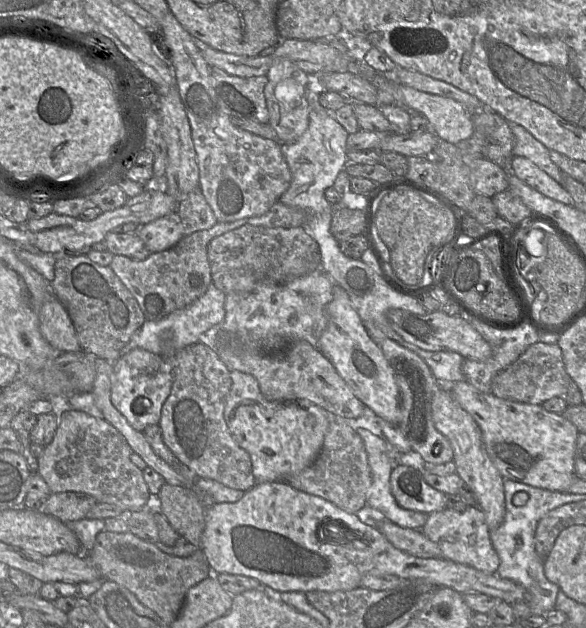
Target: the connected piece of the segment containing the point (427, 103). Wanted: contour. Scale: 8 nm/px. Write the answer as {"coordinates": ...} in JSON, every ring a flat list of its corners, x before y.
{"coordinates":[[400,85,405,103,423,114,438,138,460,145,474,133,472,112,462,103,448,97]]}

